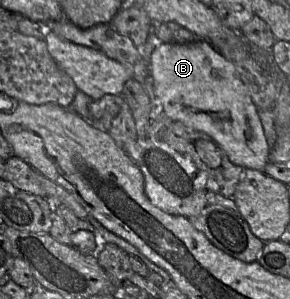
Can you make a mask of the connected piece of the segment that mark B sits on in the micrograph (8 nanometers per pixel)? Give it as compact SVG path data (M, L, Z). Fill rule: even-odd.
M198 39L189 44L160 43L151 54L149 72L155 98L170 119L180 121L212 137L235 165L264 171L269 161L271 146L265 137L258 109L252 102L234 64L208 41Z

